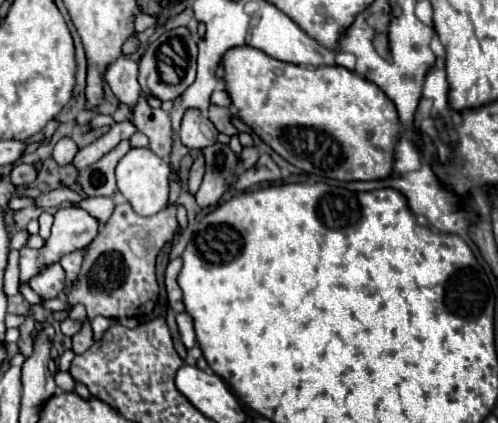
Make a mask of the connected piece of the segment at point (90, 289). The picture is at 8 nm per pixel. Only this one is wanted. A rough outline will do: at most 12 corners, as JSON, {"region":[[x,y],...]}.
{"region":[[116,205],[84,257],[68,303],[90,321],[150,315],[156,257],[176,231],[176,205],[140,217]]}

